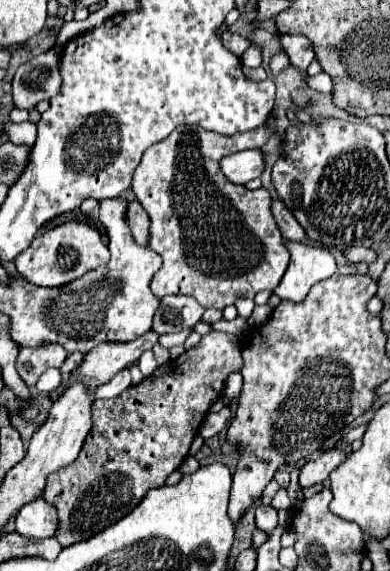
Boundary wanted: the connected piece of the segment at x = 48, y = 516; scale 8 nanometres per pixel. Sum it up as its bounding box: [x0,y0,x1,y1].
[16,499,56,539]

